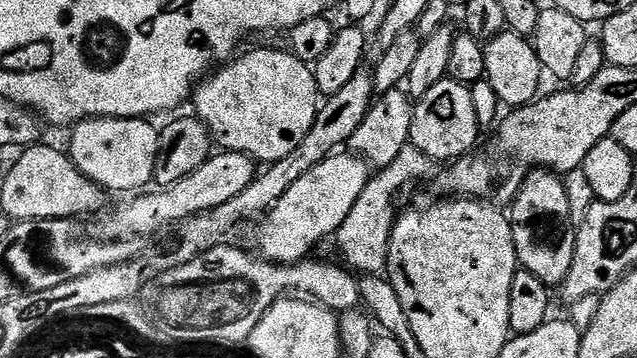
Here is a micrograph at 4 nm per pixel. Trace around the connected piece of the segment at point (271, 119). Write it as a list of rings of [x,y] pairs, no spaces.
[[[255,48],[255,52],[247,56],[239,55],[223,63],[195,87],[193,111],[206,124],[219,149],[242,152],[255,162],[283,160],[314,129],[320,93],[313,67],[300,62],[293,52],[280,48]]]

